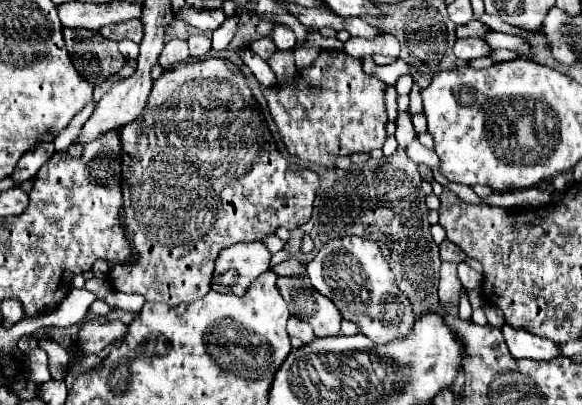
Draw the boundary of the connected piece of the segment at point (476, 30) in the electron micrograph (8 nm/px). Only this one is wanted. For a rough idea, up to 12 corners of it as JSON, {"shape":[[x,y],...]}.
{"shape":[[478,20],[457,26],[456,36],[482,37],[490,28]]}

